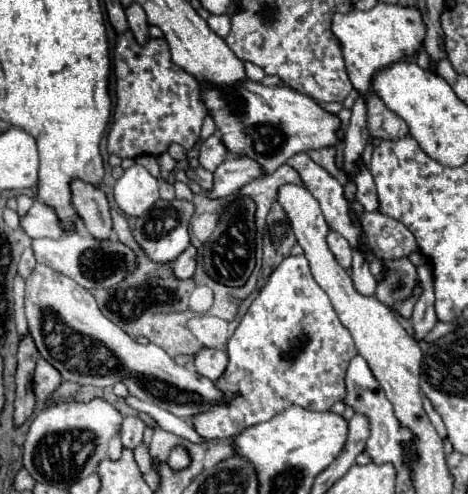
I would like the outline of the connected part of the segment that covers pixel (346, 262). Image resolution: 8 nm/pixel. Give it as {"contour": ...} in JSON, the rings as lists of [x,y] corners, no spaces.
{"contour":[[[329,231],[327,235],[327,245],[331,249],[331,253],[335,255],[337,263],[343,267],[343,269],[349,269],[351,265],[351,247],[347,243],[347,239],[335,231]]]}

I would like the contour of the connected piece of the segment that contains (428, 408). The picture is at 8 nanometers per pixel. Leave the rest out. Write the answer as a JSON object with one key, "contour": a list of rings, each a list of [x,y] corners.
{"contour":[[[423,397],[423,407],[425,407],[425,413],[429,415],[429,419],[431,419],[431,423],[433,423],[433,427],[437,429],[437,433],[439,433],[439,437],[441,437],[441,439],[447,439],[447,431],[445,431],[445,425],[443,425],[443,421],[441,421],[441,417],[437,415],[437,411],[433,409],[433,405],[429,403],[429,399],[427,399],[427,397]]]}

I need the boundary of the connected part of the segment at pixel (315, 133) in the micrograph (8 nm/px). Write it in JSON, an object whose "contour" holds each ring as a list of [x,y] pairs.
{"contour":[[[251,79],[239,81],[231,89],[231,93],[203,83],[201,101],[215,121],[225,149],[233,155],[255,159],[261,165],[263,173],[273,173],[295,153],[335,145],[335,133],[337,129],[341,129],[339,117],[329,115],[309,95],[299,93],[291,87],[267,87]]]}

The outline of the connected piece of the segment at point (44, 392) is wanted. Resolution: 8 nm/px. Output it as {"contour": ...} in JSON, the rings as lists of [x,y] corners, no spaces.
{"contour":[[[39,359],[37,367],[35,367],[35,375],[33,375],[33,393],[35,393],[35,397],[39,401],[45,401],[59,383],[61,383],[59,371],[53,365],[49,365],[47,361]]]}

